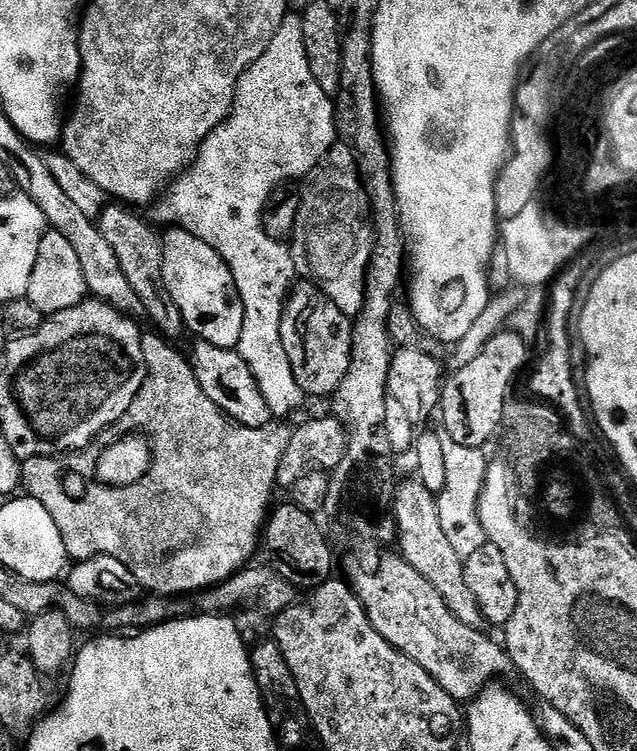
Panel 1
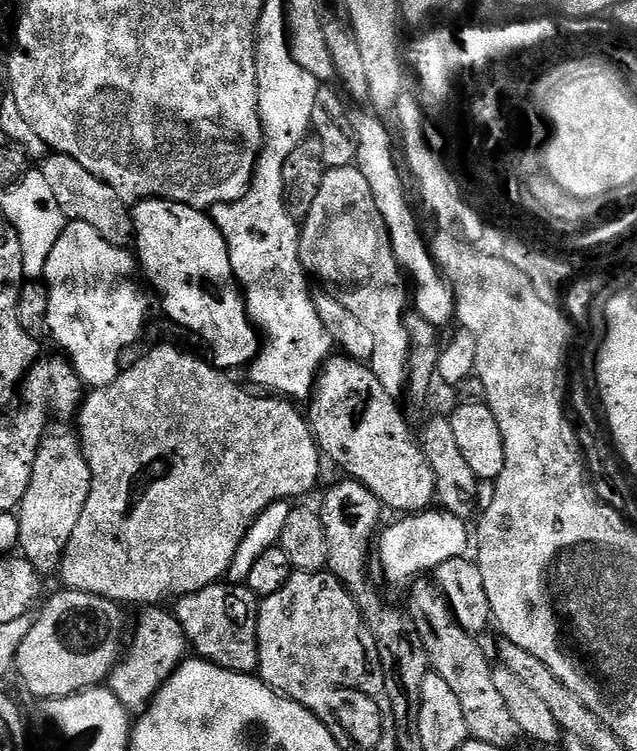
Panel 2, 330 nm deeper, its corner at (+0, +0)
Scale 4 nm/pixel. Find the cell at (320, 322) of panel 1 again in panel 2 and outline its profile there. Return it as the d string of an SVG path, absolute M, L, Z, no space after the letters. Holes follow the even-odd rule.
M333 354L321 364L320 371L316 374L316 382L312 385L312 395L306 404L306 419L308 427L312 430L312 437L316 440L316 445L320 448L321 453L327 459L329 456L344 471L345 477L357 480L366 486L380 499L380 503L385 509L393 508L394 511L400 512L396 514L415 514L433 507L436 500L436 479L434 478L434 470L430 470L430 462L426 462L426 454L419 446L417 433L415 431L412 433L407 418L400 413L400 408L396 403L398 403L397 397L391 396L386 390L386 386L382 382L378 382L376 372L367 363L354 360L347 354Z

